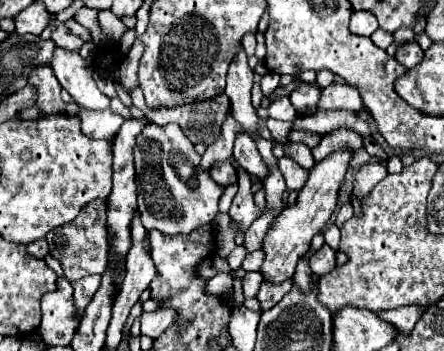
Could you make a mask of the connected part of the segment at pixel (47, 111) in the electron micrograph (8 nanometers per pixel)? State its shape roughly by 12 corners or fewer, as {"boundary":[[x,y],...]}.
{"boundary":[[37,67],[29,85],[41,115],[65,113],[61,85],[51,67]]}

